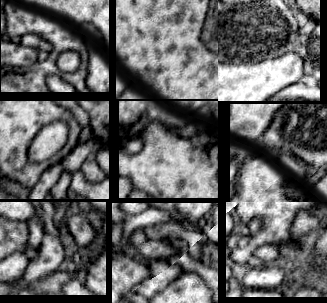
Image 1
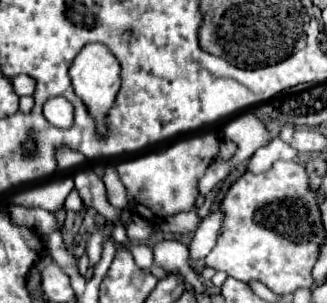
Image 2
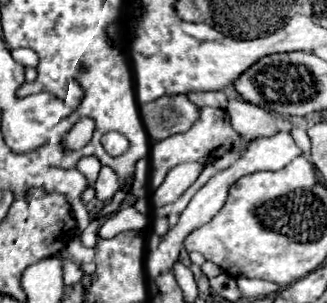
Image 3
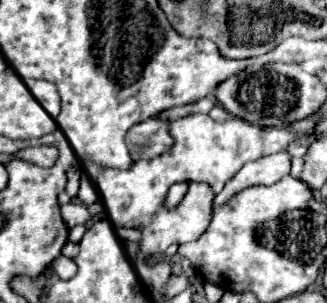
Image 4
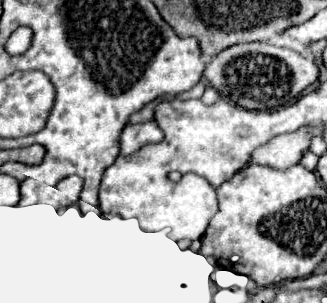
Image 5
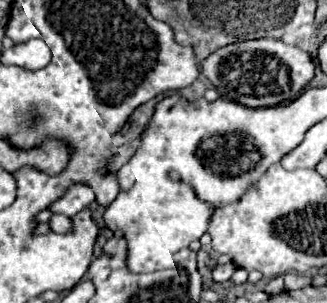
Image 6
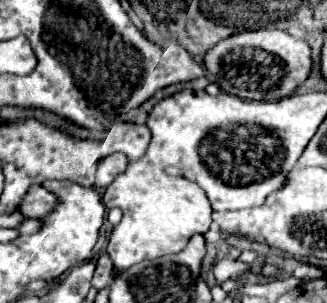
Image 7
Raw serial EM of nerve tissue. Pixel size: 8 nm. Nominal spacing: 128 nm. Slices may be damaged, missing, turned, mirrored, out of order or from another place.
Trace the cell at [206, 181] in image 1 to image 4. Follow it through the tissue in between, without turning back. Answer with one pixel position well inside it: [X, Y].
[207, 154]

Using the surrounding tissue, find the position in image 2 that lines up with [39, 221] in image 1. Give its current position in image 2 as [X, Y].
[44, 238]

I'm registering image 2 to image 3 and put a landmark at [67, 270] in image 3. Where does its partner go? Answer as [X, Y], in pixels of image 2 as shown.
[58, 290]

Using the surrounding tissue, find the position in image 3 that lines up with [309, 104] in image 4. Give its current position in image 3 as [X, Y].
[316, 86]

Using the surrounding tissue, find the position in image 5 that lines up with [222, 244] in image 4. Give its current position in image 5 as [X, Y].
[225, 231]

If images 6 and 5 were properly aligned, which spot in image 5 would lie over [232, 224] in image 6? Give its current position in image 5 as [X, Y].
[226, 225]

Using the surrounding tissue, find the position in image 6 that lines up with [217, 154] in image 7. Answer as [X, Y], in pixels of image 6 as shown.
[206, 156]

